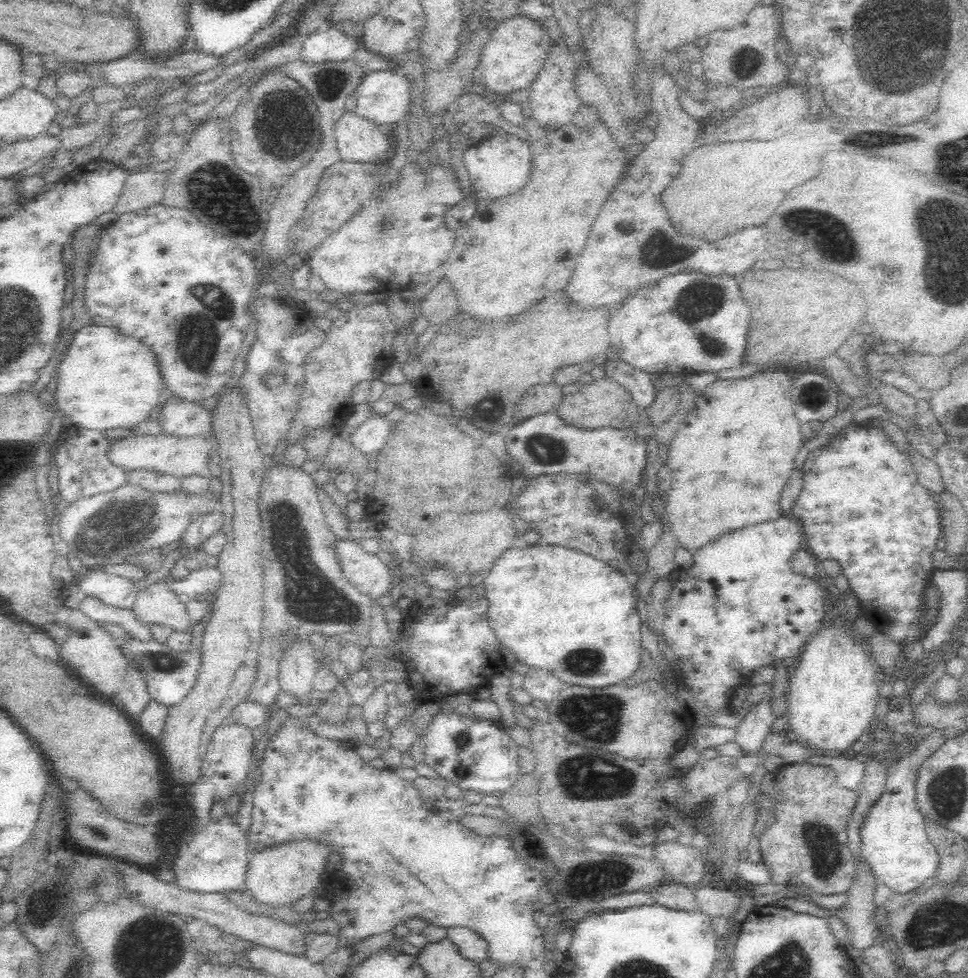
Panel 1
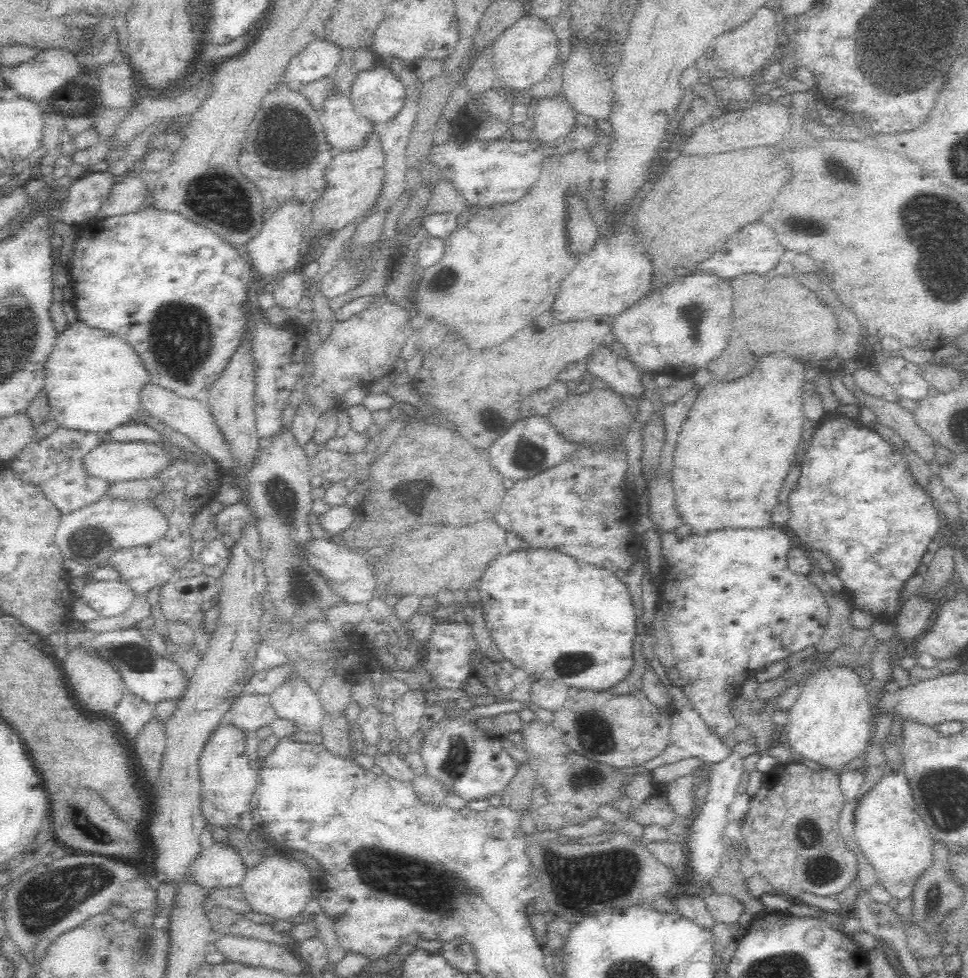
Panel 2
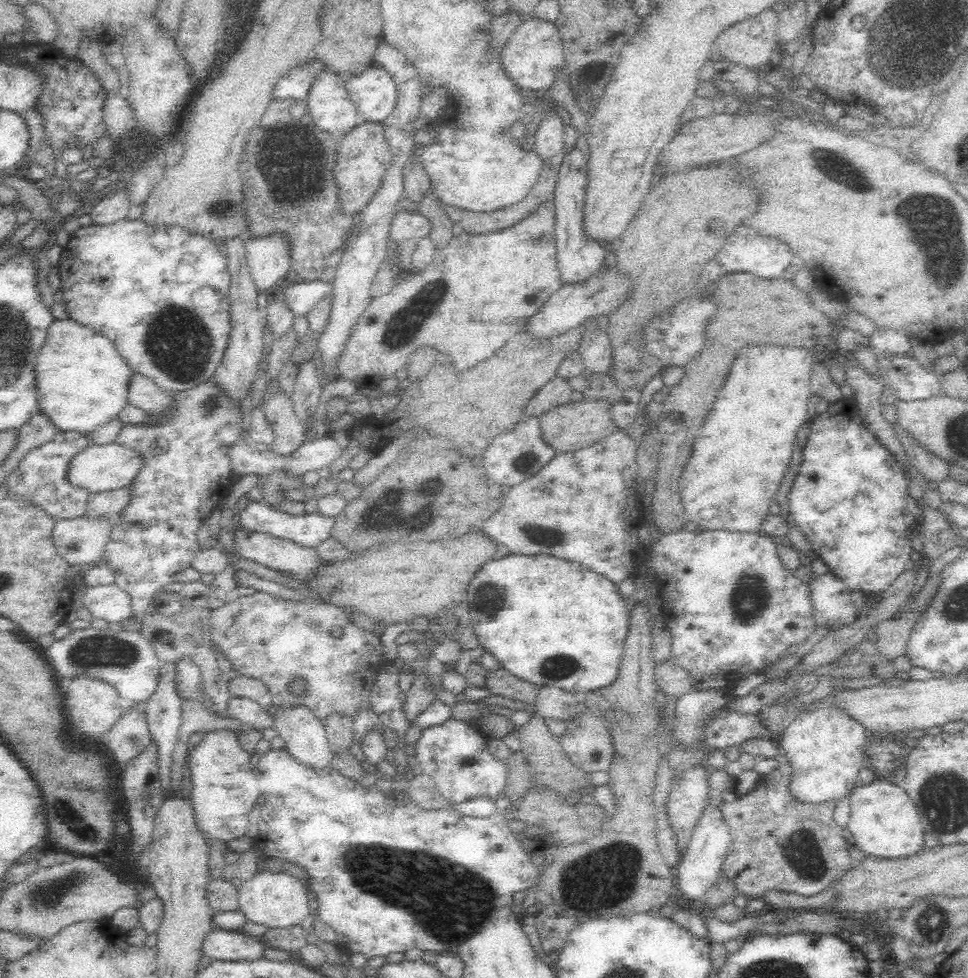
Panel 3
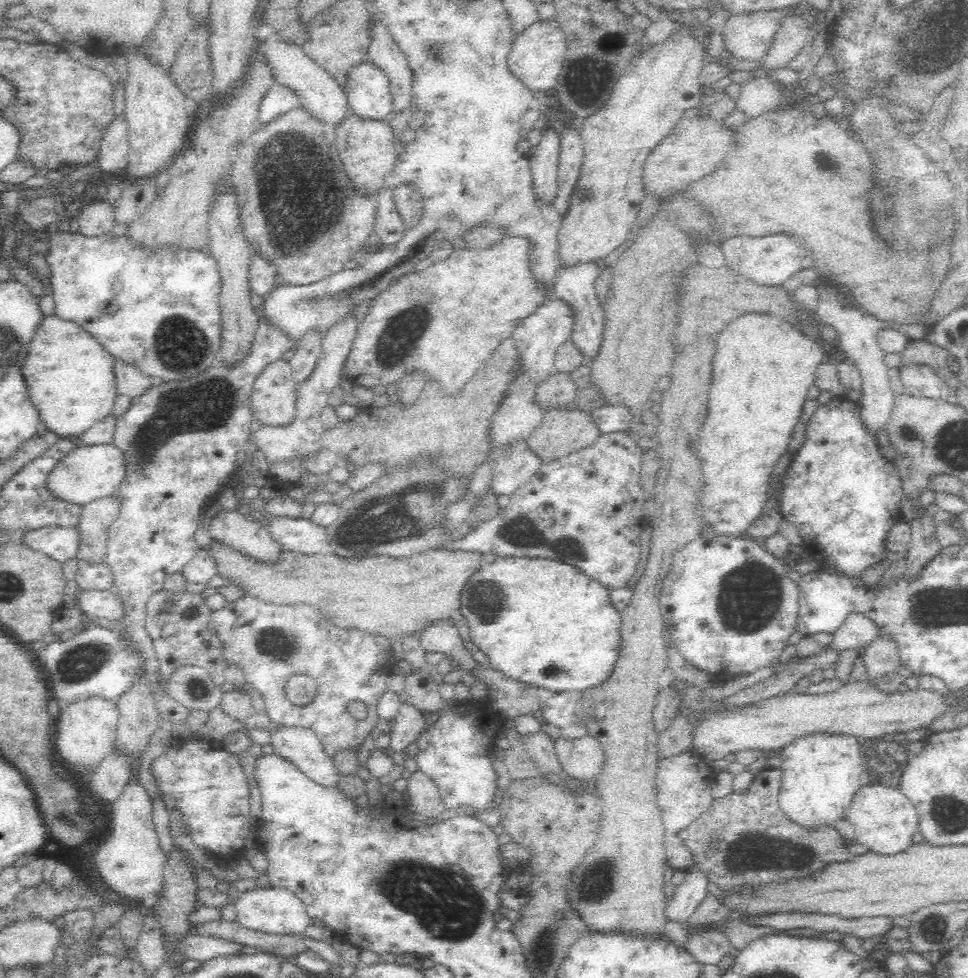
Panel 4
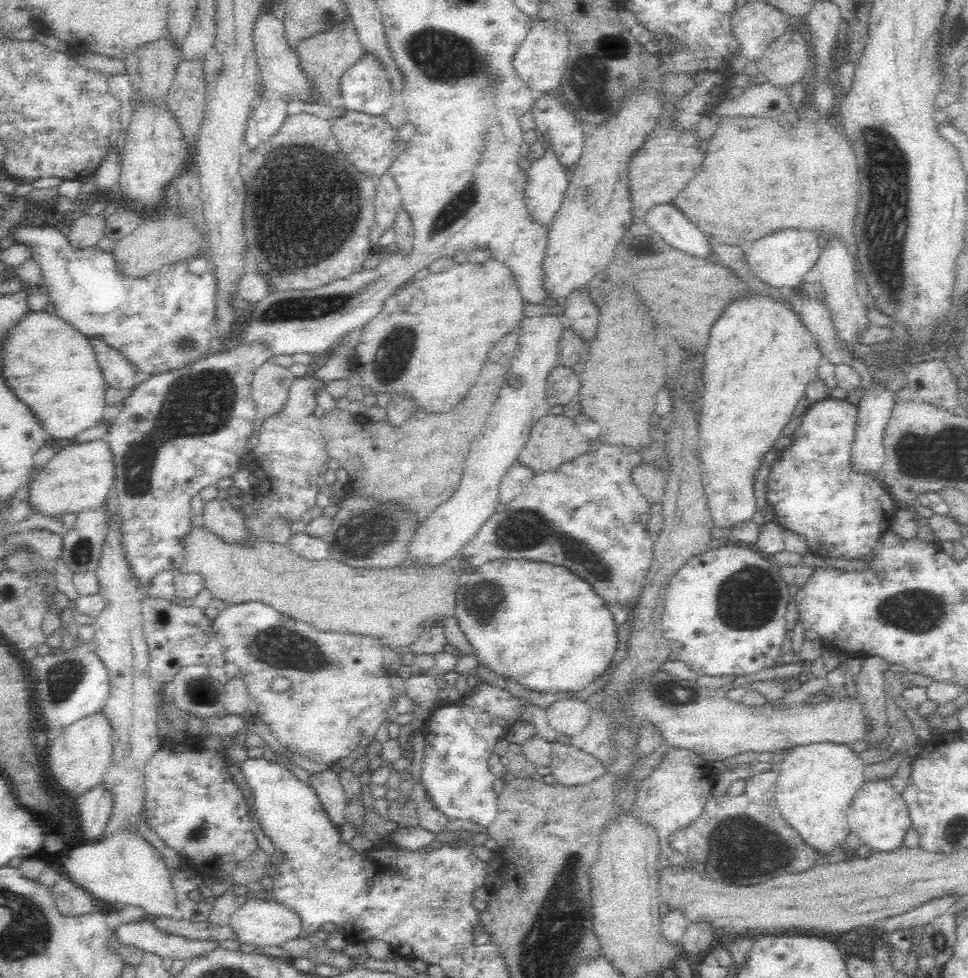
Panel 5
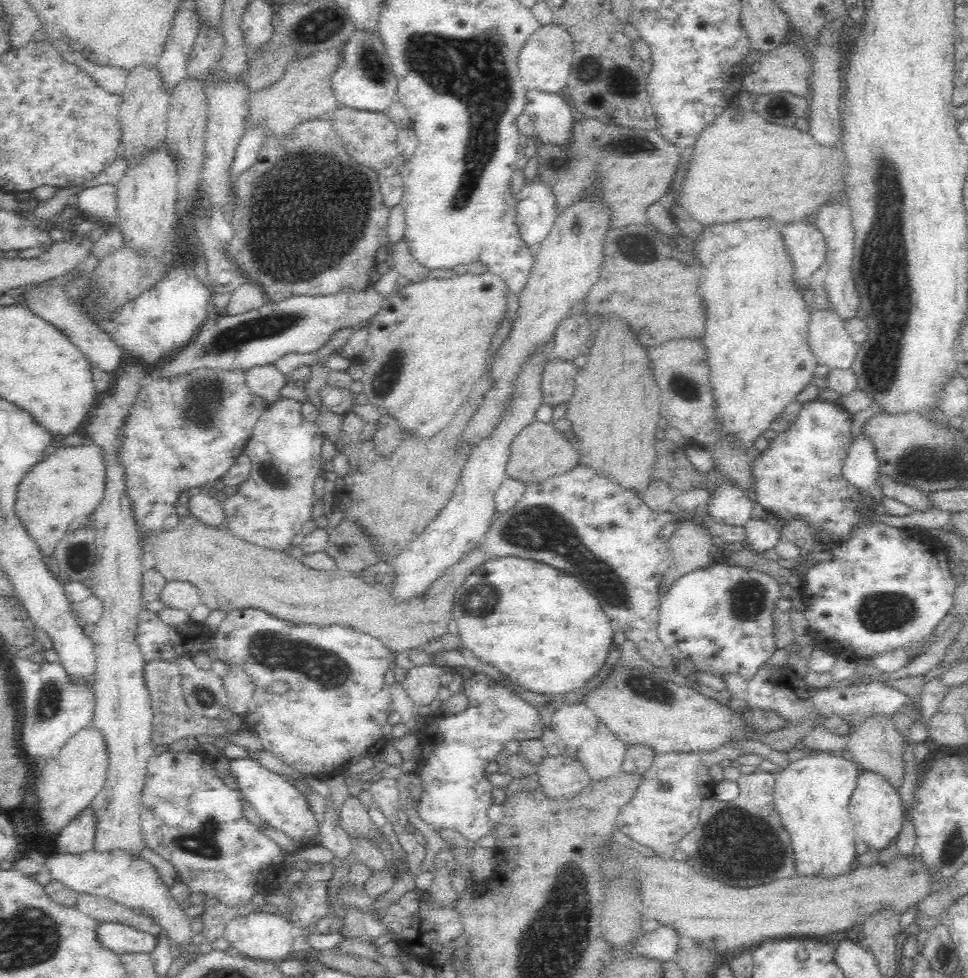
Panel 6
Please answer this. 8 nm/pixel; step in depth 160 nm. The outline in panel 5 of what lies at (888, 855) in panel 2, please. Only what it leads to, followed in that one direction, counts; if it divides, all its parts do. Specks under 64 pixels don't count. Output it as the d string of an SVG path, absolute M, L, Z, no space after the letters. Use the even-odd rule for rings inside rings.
M886 779L865 783L856 792L847 812L847 821L850 830L858 834L860 842L866 842L866 846L880 852L890 852L901 847L906 832L913 828L908 805L900 792Z

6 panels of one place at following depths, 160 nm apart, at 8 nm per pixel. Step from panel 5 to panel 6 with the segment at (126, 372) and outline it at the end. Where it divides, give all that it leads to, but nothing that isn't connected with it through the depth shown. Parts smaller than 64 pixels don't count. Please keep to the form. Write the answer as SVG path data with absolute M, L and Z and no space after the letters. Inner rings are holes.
M40 284L26 286L26 288L19 291L19 295L25 302L24 305L29 307L33 314L50 321L50 324L60 328L74 344L77 344L78 348L88 356L88 360L90 360L93 367L100 369L112 378L118 378L119 372L129 364L126 355L118 345L114 344L114 341L110 339L110 335L100 331L96 325L88 322L83 314L79 314L71 306L71 303L66 299L66 295L64 295L64 291L62 291L62 285L57 287L42 287Z

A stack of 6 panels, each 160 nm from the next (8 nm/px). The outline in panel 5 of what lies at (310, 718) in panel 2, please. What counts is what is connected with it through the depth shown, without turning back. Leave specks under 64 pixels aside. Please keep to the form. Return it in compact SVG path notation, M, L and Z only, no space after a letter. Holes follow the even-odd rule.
M331 769L310 773L310 784L320 797L321 803L328 811L334 824L342 825L344 822L342 812L346 797L339 773Z

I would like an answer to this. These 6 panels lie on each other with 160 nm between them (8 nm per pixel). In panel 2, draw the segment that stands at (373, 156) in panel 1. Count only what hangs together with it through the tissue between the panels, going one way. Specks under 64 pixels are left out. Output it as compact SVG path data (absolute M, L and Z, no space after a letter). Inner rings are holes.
M336 95L327 102L320 122L326 132L326 140L332 148L354 152L366 146L370 135L374 133L374 123L354 112L350 102L350 98Z

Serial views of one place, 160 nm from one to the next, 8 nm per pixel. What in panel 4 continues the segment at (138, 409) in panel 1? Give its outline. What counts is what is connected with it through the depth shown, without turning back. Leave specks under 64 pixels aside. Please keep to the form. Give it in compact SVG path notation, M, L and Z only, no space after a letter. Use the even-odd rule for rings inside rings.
M55 314L44 319L35 336L22 368L32 404L42 414L41 424L48 430L59 436L76 438L113 411L119 395L115 373L117 360L80 325Z

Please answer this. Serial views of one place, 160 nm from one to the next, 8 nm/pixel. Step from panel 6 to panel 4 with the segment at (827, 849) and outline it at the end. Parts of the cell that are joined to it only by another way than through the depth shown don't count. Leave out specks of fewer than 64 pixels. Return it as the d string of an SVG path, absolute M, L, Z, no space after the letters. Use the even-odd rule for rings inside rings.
M821 730L802 734L785 744L779 754L783 770L779 807L800 824L826 820L834 823L845 816L868 772L863 749L858 736Z

